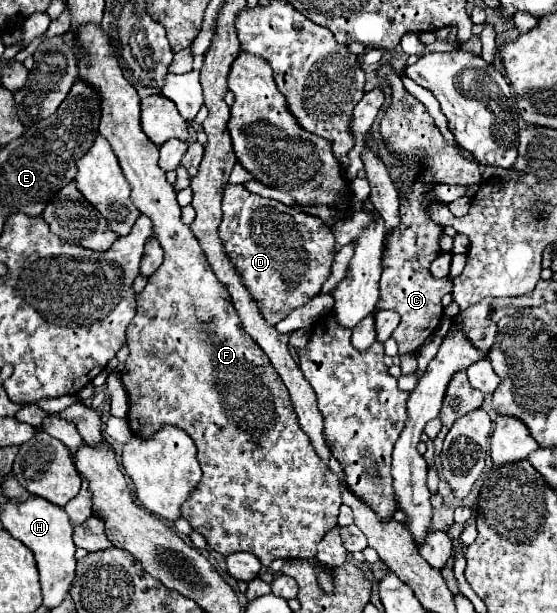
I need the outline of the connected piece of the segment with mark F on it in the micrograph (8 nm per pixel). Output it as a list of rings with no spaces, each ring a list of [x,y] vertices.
[[[86,23],[74,33],[74,41],[84,59],[78,59],[78,77],[94,87],[102,99],[100,133],[108,139],[120,169],[132,187],[132,203],[140,213],[152,219],[152,229],[164,249],[164,263],[148,279],[144,291],[136,297],[138,309],[126,329],[130,355],[122,371],[122,383],[130,397],[128,423],[134,435],[150,437],[162,425],[184,429],[198,449],[202,479],[182,503],[182,517],[194,531],[206,537],[208,547],[230,555],[234,551],[254,553],[264,567],[274,559],[316,557],[316,545],[322,535],[336,527],[342,505],[340,479],[316,455],[308,435],[300,429],[286,385],[274,371],[268,355],[246,335],[226,287],[216,279],[206,255],[192,229],[180,219],[176,191],[158,167],[158,147],[150,143],[140,127],[140,97],[124,79],[110,47],[110,37],[100,25]]]

